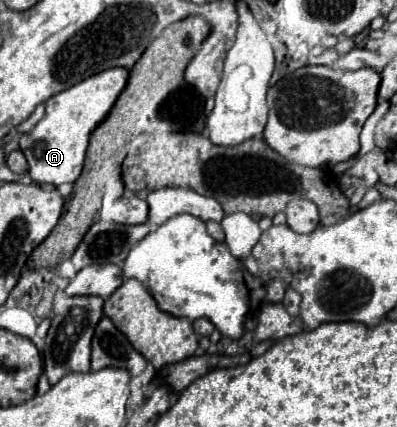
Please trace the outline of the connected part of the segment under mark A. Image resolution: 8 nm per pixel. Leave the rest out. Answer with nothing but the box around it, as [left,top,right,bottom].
[20,67,128,187]

